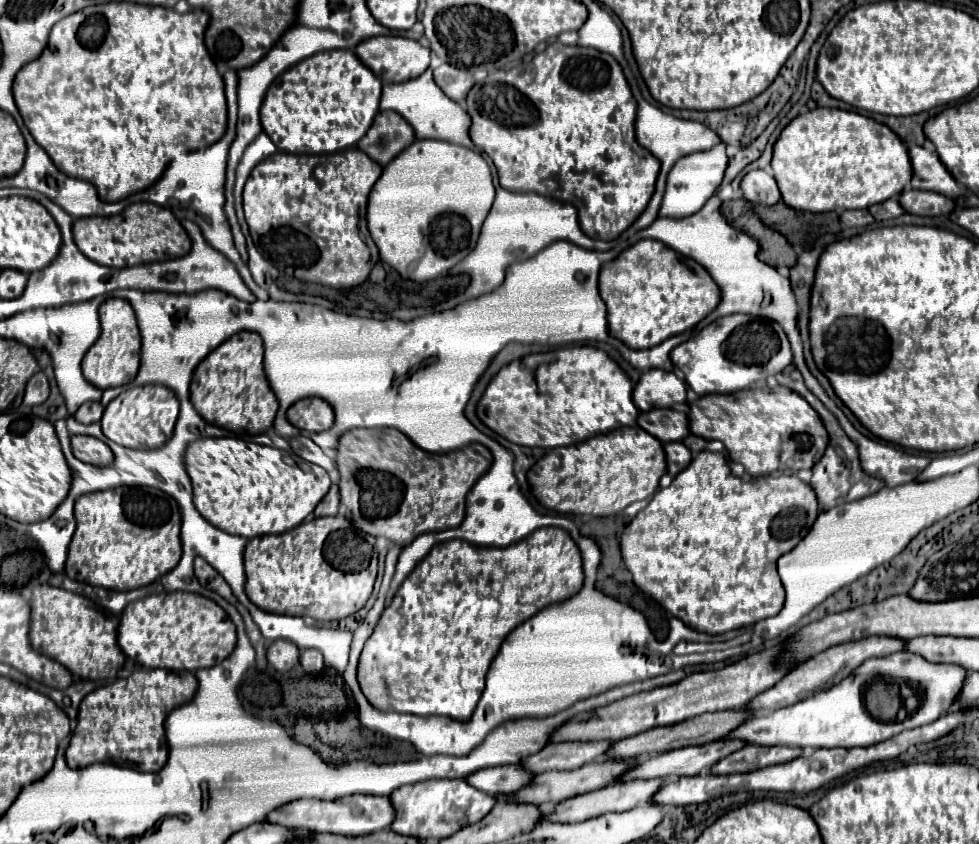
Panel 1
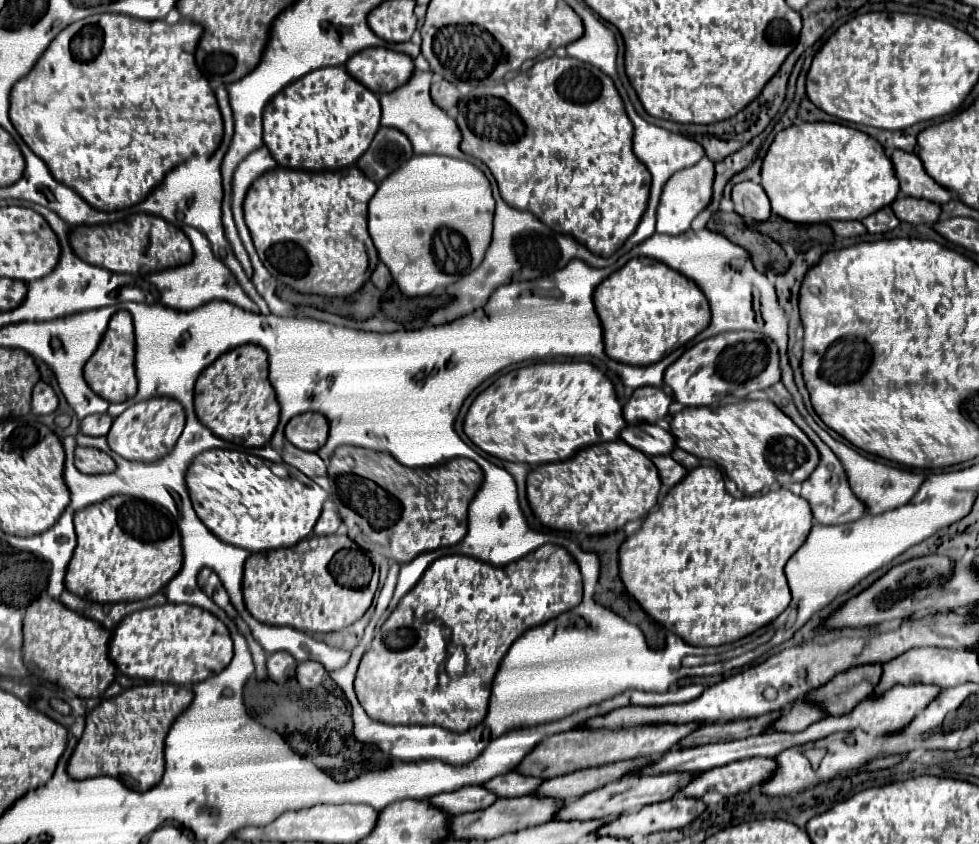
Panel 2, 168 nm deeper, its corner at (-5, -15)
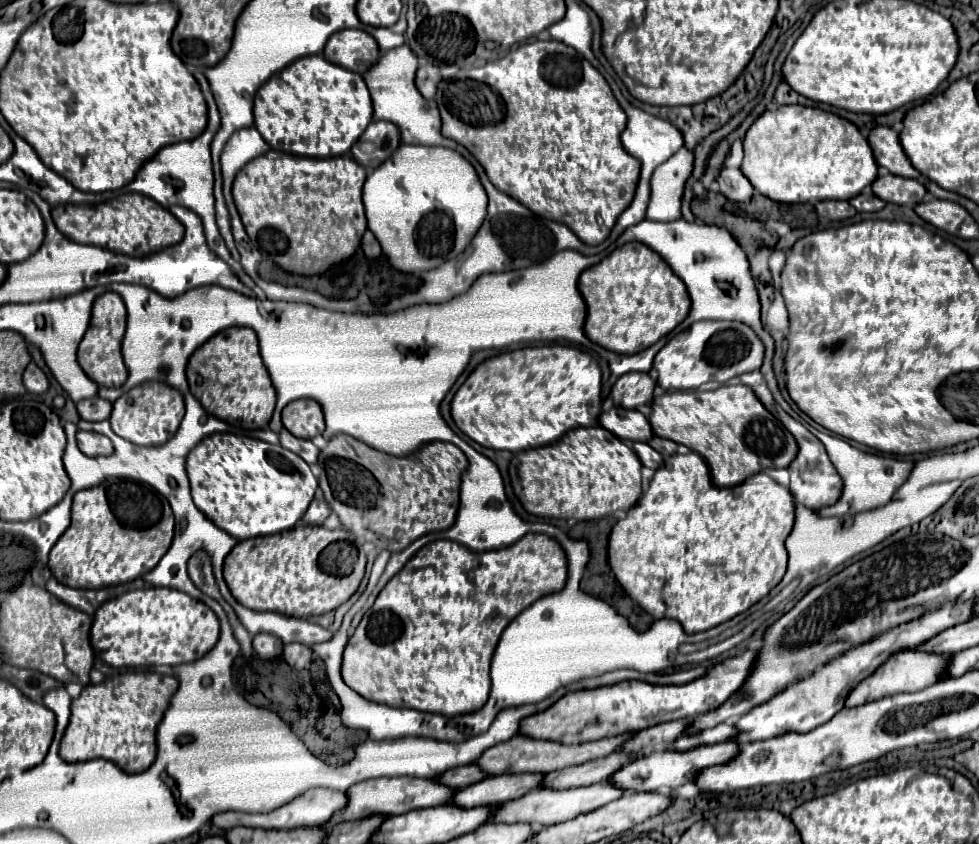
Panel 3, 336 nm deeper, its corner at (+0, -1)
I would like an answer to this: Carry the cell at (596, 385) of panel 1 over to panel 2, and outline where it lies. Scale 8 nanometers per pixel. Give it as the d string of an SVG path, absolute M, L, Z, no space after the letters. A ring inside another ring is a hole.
M587 361L565 363L537 363L521 369L513 369L501 375L491 387L487 387L471 405L465 417L467 437L485 453L505 461L521 461L529 465L543 465L571 459L577 451L589 445L621 439L621 431L627 427L623 417L623 405L609 377Z

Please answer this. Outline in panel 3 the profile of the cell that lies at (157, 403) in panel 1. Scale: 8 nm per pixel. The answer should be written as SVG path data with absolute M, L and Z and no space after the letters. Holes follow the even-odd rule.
M146 381L132 387L128 393L114 401L110 425L116 435L134 445L160 445L166 443L180 427L184 417L184 397L178 389L162 381Z

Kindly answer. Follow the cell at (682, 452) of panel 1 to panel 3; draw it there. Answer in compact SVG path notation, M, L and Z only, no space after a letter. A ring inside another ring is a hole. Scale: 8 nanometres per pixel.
M630 443L630 447L634 449L634 453L638 455L640 463L644 467L650 467L650 469L658 469L662 465L662 457L660 453L656 453L648 443Z

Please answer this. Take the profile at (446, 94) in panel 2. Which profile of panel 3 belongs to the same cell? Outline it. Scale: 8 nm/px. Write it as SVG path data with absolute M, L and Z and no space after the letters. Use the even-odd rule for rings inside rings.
M422 65L416 71L416 87L422 93L422 97L432 99L436 95L436 85L440 83L440 71L434 65Z

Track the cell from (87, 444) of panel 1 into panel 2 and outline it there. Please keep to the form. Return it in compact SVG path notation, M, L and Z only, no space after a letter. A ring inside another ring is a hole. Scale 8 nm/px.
M77 447L75 449L75 467L81 473L113 473L115 461L99 449Z

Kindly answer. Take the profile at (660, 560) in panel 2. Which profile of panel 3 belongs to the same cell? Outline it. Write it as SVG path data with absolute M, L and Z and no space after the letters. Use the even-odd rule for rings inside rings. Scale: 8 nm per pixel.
M686 453L686 455L672 455L668 457L660 469L656 469L648 489L644 491L642 499L628 511L628 515L618 521L608 537L608 563L610 569L614 571L618 583L624 587L624 591L652 617L672 617L676 621L680 621L680 625L684 627L686 633L700 633L706 629L712 629L728 619L732 619L734 615L746 611L748 607L752 607L754 603L758 603L762 597L766 597L770 593L770 589L774 585L780 583L780 579L786 573L786 547L784 541L788 537L788 533L792 531L794 525L794 501L792 495L788 493L786 487L778 485L774 479L770 479L764 473L752 475L748 477L744 483L736 485L736 487L726 487L726 489L718 489L712 485L710 477L708 477L708 465L704 463L702 457L698 457L698 453Z

